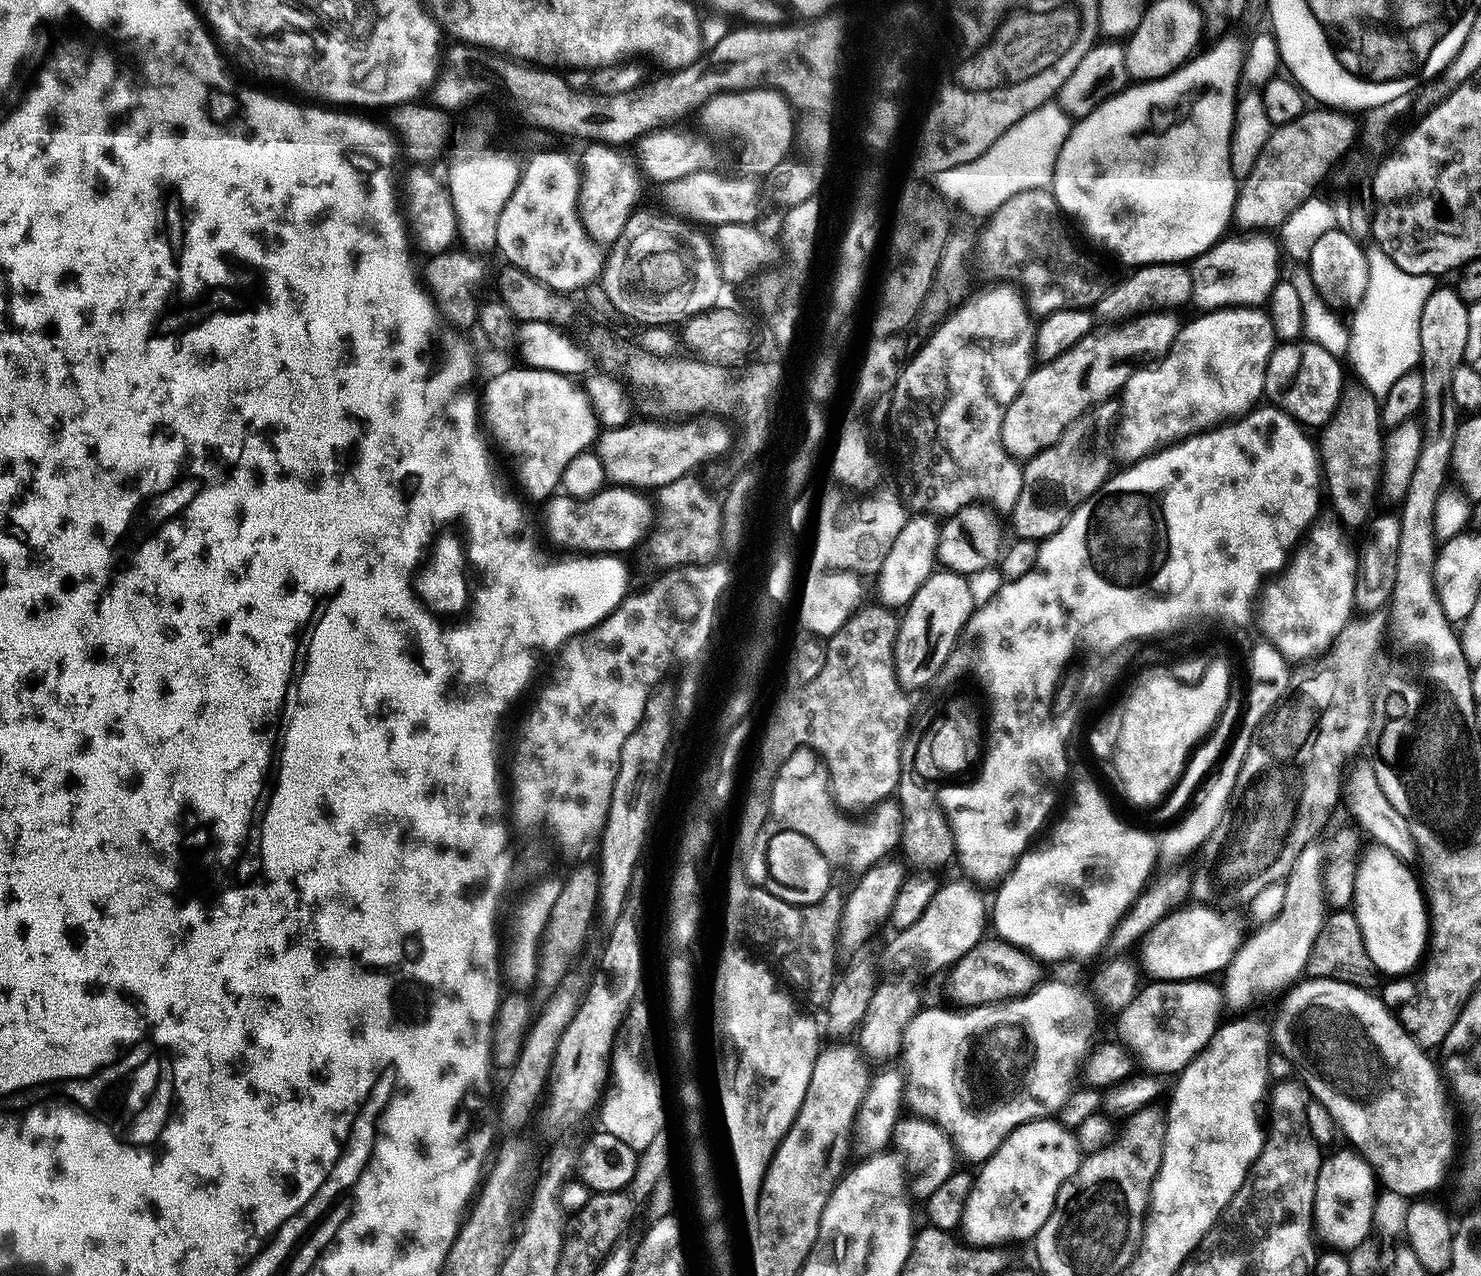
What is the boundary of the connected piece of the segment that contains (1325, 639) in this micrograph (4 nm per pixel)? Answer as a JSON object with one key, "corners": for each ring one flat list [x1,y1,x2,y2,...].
{"corners":[[1318,522,1312,526,1307,533,1305,544,1291,559,1286,570,1286,573,1288,572,1286,578,1279,584,1272,585,1270,592,1265,591,1262,596,1264,632,1268,635,1265,637,1293,661,1304,660,1307,656,1319,657,1328,649,1328,645,1336,641,1336,635,1348,625,1349,620,1354,616,1358,560,1354,552,1352,556,1350,548,1344,540,1346,534,1341,525,1336,522,1331,523]]}

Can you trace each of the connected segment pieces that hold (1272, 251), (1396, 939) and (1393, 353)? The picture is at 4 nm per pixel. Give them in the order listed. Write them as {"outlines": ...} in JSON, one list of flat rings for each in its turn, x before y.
{"outlines":[[[1248,230,1243,234,1244,236,1232,236,1233,234,1225,235,1217,244,1207,248,1202,255,1196,257,1195,260,1191,261,1190,267,1195,278,1194,290,1192,291,1191,303,1193,305,1198,304,1202,310,1215,310,1218,308,1231,308,1233,306,1260,306,1265,303,1271,297,1272,291,1274,290,1277,283,1282,280,1282,274,1280,274,1280,258,1282,259,1282,248,1275,239,1271,240,1271,235,1265,234,1260,230]],[[1384,848,1381,852,1374,853,1372,869,1357,879,1354,911,1377,973,1384,975,1385,972,1388,978,1404,978,1420,959,1425,959,1430,948,1430,912,1426,907,1426,896,1417,873,1415,876,1390,849]],[[1375,246,1367,249,1368,257,1368,285,1362,302,1354,309,1352,322,1350,321,1349,348,1347,359,1352,359,1352,368,1361,385,1376,398,1382,398,1400,378,1413,371,1420,362,1420,319,1422,306,1426,306,1426,298,1430,296,1434,287,1433,277,1406,274,1383,250]]]}

